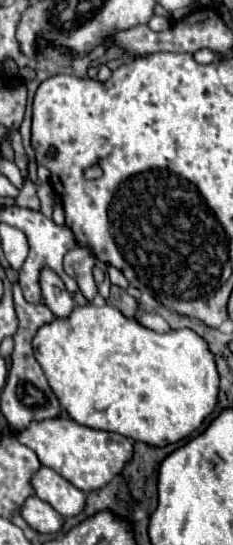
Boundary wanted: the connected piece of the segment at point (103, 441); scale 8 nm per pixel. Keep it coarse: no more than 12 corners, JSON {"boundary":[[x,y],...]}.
{"boundary":[[66,417],[18,441],[80,491],[102,489],[134,455],[128,437]]}

